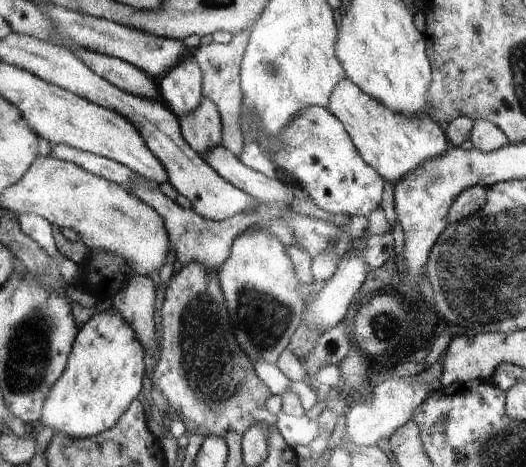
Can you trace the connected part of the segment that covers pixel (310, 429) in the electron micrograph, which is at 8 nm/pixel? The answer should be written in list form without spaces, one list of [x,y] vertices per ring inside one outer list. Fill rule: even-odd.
[[[282,411],[278,414],[276,425],[284,441],[294,449],[300,446],[308,446],[313,439],[319,436],[321,428],[317,419],[308,418],[306,414],[294,417],[286,415]]]

